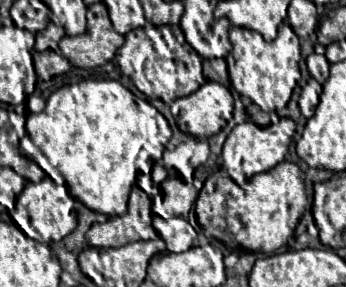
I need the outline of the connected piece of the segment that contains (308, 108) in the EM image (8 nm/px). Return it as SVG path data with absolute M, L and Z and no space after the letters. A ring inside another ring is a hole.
M310 78L308 84L304 86L302 94L300 94L300 100L298 100L304 118L312 118L312 114L314 114L314 110L316 110L316 106L318 106L320 92L322 92L322 86L320 86L314 78Z

